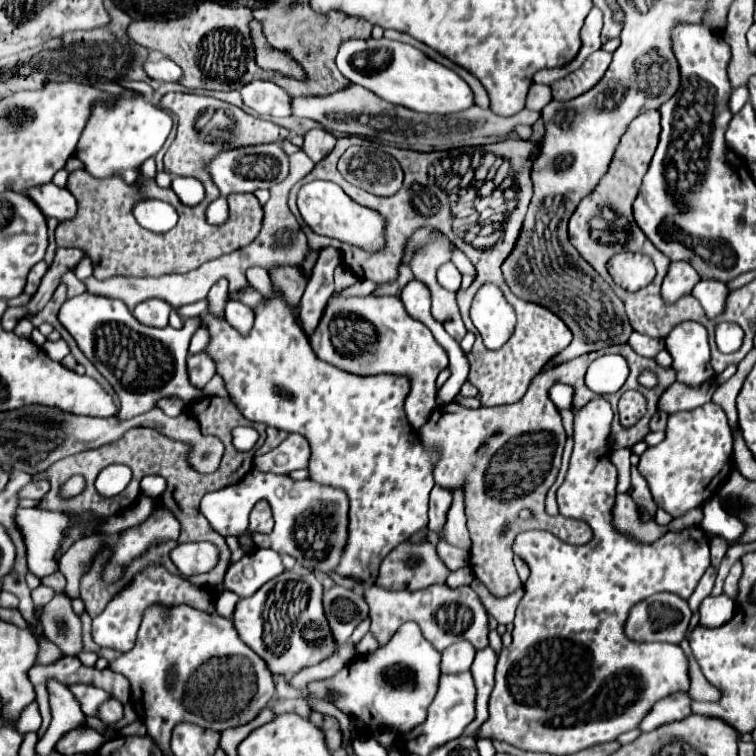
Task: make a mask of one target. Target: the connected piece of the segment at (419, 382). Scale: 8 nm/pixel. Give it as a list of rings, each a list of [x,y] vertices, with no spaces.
[[[340,264],[334,272],[334,292],[326,304],[326,310],[320,318],[320,324],[310,338],[310,344],[316,356],[328,364],[338,366],[340,370],[372,376],[372,374],[402,374],[412,382],[410,394],[406,398],[404,410],[408,422],[418,430],[430,414],[436,410],[436,378],[448,366],[446,350],[436,342],[432,332],[420,322],[414,320],[400,298],[396,296],[340,296],[340,292],[356,284],[356,274]]]

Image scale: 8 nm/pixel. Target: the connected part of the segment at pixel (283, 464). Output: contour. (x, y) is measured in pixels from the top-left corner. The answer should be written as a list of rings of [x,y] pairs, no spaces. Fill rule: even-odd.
[[[288,434],[288,438],[264,456],[254,458],[254,468],[262,472],[288,474],[298,468],[306,468],[310,458],[310,446],[304,436]]]

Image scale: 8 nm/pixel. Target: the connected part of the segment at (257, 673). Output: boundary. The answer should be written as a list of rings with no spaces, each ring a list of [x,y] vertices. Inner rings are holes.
[[[158,604],[150,606],[144,612],[136,646],[118,656],[108,664],[110,670],[122,674],[130,682],[130,700],[134,704],[134,710],[138,718],[144,722],[148,728],[148,734],[154,738],[154,742],[160,746],[162,752],[170,754],[170,736],[176,724],[188,722],[196,726],[206,726],[210,730],[226,730],[232,726],[240,726],[250,722],[252,718],[258,716],[258,712],[274,698],[274,680],[272,672],[268,670],[266,662],[254,654],[240,638],[238,632],[232,624],[232,620],[222,618],[218,614],[206,614],[196,608],[190,608],[186,604],[164,608],[158,612]],[[176,666],[178,676],[176,676],[176,686],[170,690],[166,686],[166,676],[168,668]]]

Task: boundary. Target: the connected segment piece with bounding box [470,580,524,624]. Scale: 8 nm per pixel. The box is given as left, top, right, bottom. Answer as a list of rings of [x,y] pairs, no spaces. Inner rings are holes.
[[[474,580],[470,586],[480,596],[480,600],[486,606],[488,614],[494,616],[498,624],[510,624],[514,620],[516,606],[518,606],[520,598],[524,596],[524,590],[522,588],[518,588],[514,594],[508,594],[506,598],[498,598],[498,596],[490,594],[490,590],[486,590],[486,586],[482,586],[482,582],[478,582],[478,580]]]

